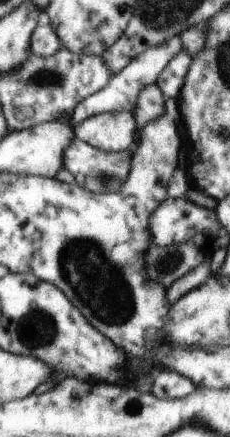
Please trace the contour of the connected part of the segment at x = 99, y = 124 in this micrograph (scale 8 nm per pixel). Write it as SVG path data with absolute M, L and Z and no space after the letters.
M134 112L99 114L74 125L76 137L106 152L130 151L138 141Z

